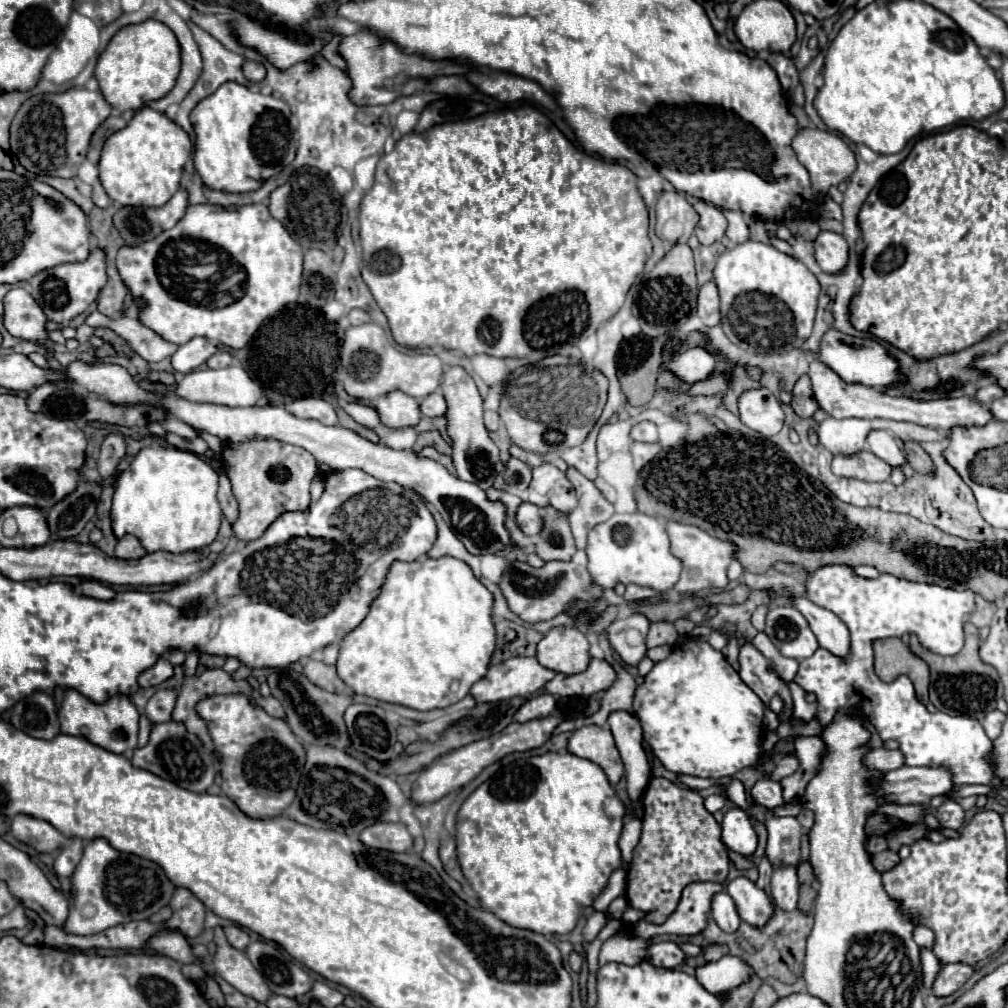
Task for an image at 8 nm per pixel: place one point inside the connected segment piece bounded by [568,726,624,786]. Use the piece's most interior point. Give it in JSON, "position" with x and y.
{"position":[595,743]}

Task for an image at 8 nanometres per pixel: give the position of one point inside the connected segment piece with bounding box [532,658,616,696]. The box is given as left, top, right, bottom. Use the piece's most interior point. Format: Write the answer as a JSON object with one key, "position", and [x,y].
{"position":[599,675]}

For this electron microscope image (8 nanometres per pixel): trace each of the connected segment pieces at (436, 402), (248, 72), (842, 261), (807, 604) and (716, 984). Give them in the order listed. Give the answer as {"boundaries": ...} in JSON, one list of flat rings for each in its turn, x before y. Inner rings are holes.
{"boundaries":[[[434,392,434,394,426,396,420,402,420,410,422,410,424,416,430,416,430,418,444,416,446,414,446,400,442,400,442,394,440,392]],[[248,60,242,70,244,70,244,76,246,76,250,82,260,82,260,80,264,80,264,76,266,76,266,68,264,68,264,64,260,64,260,62]],[[820,230,814,244,814,256,824,272,840,272,848,264,848,244,844,236]],[[790,594,790,600,792,606,808,620,818,644,840,658,846,658,850,650,850,634,844,622,838,620,838,616,834,616,830,610,806,600,806,596]],[[722,956,716,962,696,968,698,982,712,994,732,990,752,976,752,968,736,956]]]}

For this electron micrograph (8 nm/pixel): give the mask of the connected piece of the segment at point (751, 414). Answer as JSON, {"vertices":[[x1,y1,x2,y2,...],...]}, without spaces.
{"vertices":[[766,388,744,392,740,396,738,406,740,406,740,420,748,428,764,436,774,436,784,426,782,406,774,398,774,394]]}

